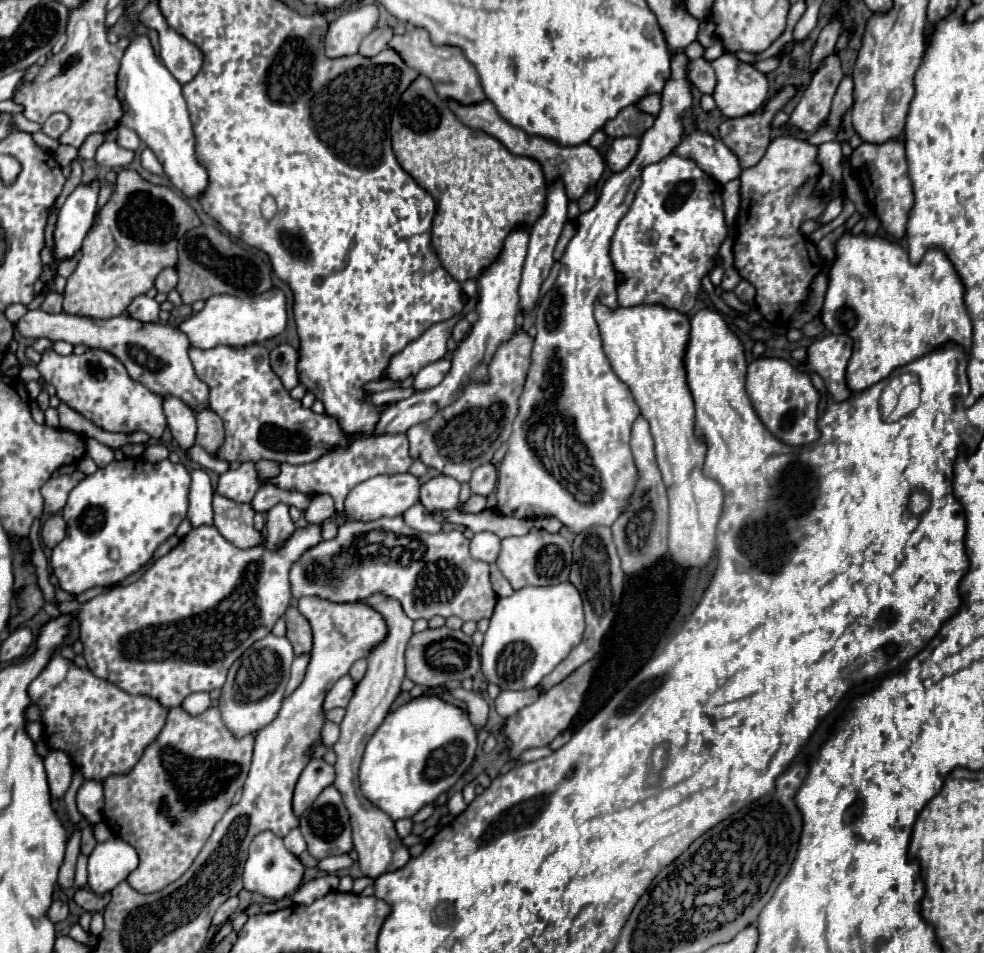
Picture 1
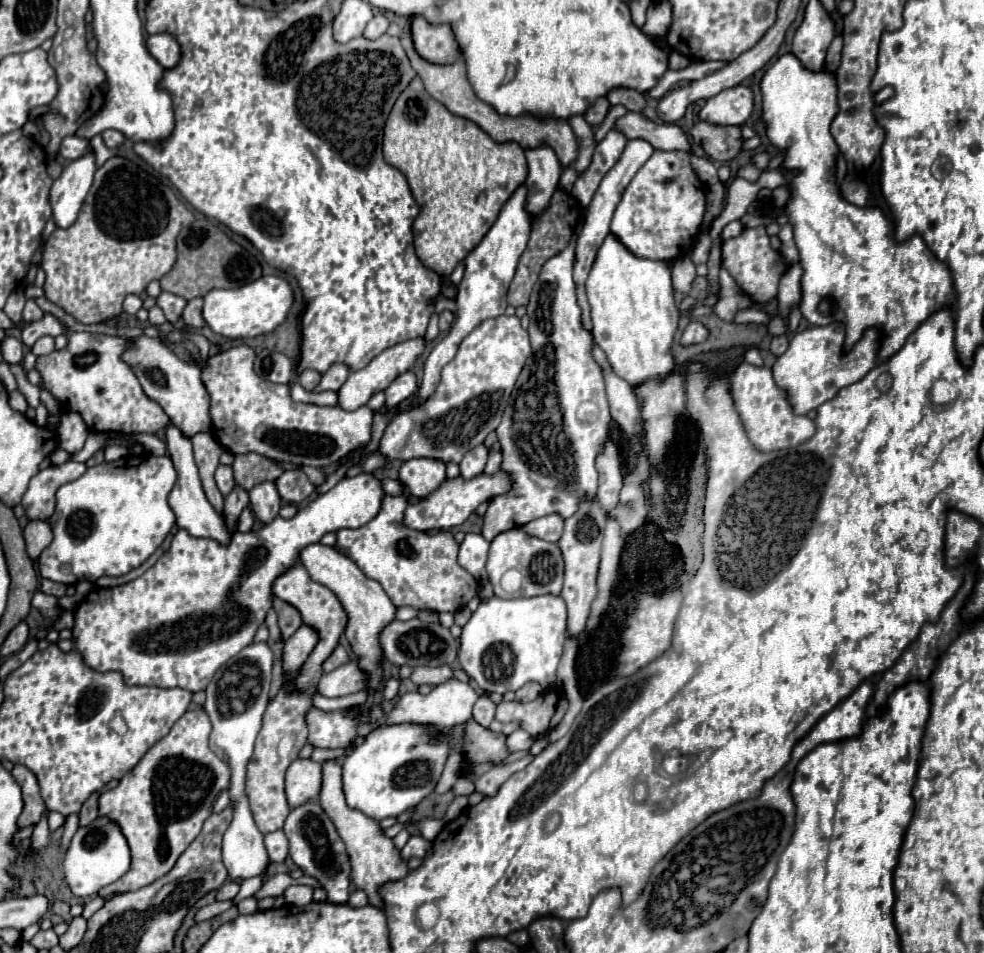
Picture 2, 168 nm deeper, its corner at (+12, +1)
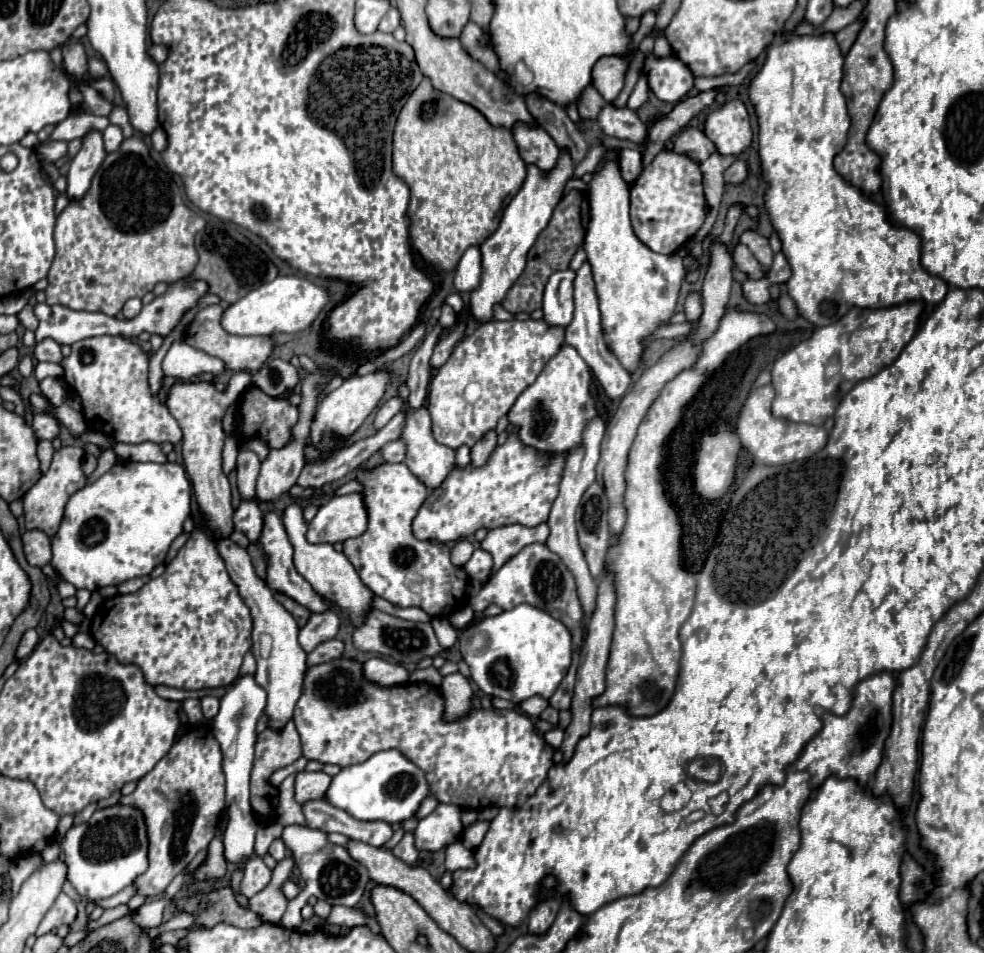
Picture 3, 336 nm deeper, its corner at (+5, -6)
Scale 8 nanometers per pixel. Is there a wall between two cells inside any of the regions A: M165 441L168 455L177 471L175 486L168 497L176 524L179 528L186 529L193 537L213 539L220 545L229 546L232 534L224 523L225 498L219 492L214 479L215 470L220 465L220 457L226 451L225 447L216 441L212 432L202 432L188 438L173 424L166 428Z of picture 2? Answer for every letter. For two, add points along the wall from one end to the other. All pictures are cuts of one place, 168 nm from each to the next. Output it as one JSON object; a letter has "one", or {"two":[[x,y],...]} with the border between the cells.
{"A":{"two":[[191,438],[193,458],[204,495],[211,506],[223,517]]}}

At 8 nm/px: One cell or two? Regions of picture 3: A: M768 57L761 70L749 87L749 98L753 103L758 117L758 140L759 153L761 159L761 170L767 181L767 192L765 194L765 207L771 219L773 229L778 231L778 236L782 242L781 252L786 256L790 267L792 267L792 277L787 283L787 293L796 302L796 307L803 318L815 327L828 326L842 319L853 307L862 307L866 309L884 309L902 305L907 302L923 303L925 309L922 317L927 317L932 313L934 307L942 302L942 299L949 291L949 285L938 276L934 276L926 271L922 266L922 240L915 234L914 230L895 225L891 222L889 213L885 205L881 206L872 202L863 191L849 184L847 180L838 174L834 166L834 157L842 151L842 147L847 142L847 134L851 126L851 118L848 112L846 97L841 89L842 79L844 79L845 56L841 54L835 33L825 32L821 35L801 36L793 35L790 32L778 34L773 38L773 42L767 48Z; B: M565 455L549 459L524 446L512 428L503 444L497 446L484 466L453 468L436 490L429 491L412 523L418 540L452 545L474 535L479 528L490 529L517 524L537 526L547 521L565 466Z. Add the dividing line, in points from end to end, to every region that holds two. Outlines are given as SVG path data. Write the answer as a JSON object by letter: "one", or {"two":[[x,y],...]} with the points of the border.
{"A":"one","B":"one"}

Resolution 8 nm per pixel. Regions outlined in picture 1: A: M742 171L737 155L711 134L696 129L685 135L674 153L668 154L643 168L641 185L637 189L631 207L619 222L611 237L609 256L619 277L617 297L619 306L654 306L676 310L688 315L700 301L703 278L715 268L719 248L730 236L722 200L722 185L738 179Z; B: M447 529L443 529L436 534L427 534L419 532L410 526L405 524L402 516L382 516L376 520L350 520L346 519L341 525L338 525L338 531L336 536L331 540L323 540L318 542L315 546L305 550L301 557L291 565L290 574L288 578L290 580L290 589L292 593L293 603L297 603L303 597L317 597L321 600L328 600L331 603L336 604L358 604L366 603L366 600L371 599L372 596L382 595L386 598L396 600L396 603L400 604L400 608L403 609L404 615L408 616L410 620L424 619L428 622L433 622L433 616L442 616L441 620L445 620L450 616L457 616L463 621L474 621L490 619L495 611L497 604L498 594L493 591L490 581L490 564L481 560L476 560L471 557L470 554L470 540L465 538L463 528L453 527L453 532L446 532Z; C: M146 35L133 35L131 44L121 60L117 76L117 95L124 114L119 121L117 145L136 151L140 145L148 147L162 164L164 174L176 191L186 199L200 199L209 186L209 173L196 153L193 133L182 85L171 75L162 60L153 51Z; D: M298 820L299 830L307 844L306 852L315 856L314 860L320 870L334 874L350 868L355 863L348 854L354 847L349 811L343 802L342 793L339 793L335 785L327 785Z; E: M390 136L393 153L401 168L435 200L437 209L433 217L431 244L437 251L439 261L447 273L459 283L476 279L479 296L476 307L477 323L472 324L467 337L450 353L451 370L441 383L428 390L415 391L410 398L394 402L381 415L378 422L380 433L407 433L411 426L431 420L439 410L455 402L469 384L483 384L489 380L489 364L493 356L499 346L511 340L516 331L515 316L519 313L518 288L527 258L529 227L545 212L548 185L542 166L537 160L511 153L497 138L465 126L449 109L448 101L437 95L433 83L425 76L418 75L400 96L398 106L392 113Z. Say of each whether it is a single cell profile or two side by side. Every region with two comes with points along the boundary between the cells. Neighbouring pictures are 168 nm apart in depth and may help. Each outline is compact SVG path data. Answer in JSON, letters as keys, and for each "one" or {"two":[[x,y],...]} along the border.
{"A":{"two":[[674,153],[681,156],[689,156],[696,165],[721,185]]},"B":"one","C":{"two":[[119,125],[126,124],[131,127],[142,143]]},"D":{"two":[[347,853],[334,853],[319,858],[316,861]]},"E":{"two":[[528,228],[522,226],[514,229],[504,239],[498,257],[476,279]]}}

